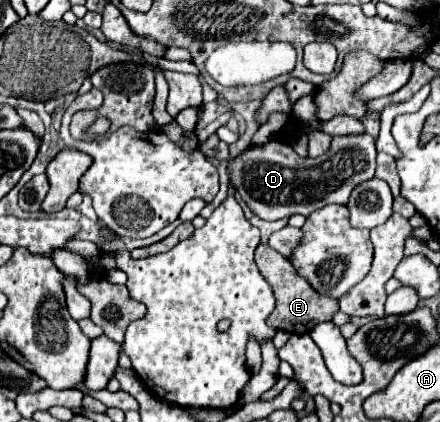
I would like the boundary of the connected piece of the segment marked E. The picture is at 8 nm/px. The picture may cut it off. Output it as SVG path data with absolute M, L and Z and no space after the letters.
M259 244L257 246L257 250L255 250L255 262L257 262L259 270L263 272L263 276L267 278L267 282L271 284L271 288L275 292L275 298L277 298L277 308L267 318L267 326L275 326L277 330L283 330L283 328L285 330L295 330L291 334L299 334L301 330L311 330L317 322L331 320L331 316L339 310L337 300L333 300L329 296L317 294L309 286L309 282L295 272L295 268L291 266L291 262L285 256L281 256L277 250L269 248L267 244Z

